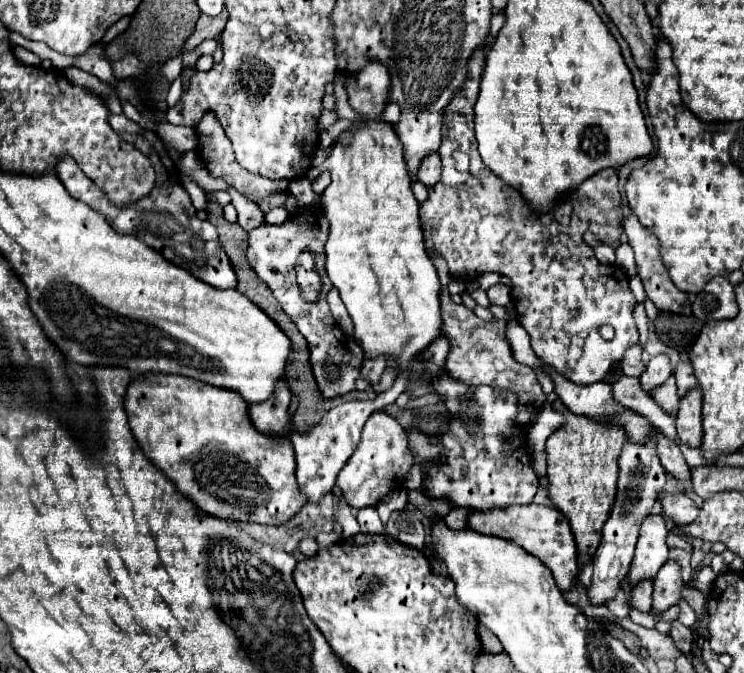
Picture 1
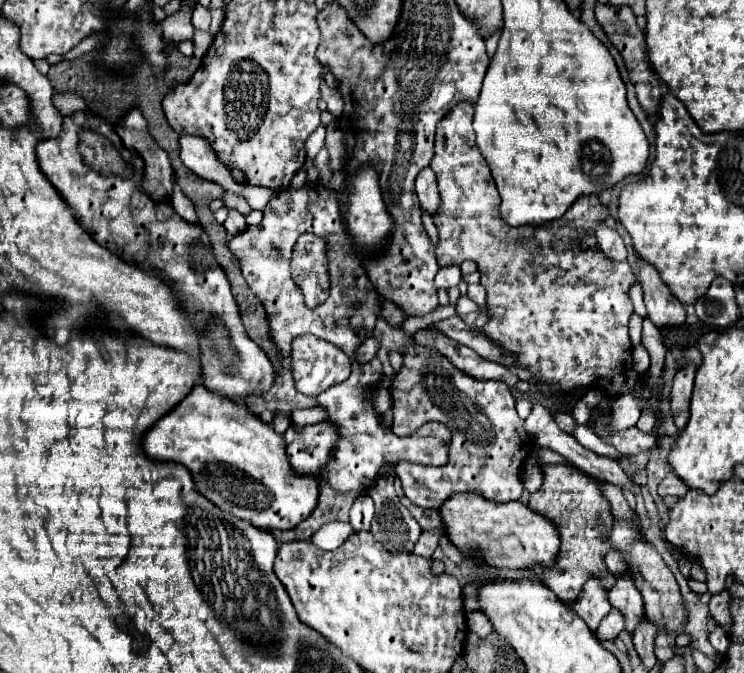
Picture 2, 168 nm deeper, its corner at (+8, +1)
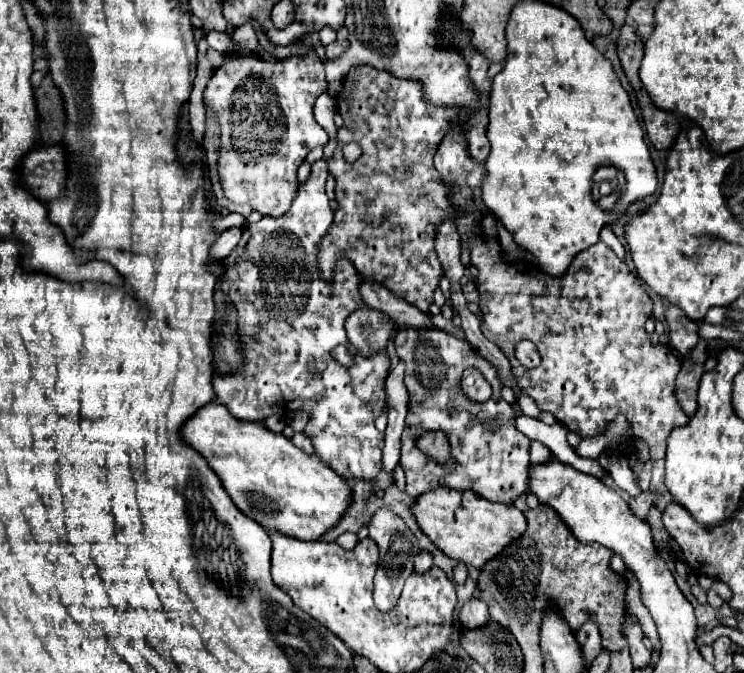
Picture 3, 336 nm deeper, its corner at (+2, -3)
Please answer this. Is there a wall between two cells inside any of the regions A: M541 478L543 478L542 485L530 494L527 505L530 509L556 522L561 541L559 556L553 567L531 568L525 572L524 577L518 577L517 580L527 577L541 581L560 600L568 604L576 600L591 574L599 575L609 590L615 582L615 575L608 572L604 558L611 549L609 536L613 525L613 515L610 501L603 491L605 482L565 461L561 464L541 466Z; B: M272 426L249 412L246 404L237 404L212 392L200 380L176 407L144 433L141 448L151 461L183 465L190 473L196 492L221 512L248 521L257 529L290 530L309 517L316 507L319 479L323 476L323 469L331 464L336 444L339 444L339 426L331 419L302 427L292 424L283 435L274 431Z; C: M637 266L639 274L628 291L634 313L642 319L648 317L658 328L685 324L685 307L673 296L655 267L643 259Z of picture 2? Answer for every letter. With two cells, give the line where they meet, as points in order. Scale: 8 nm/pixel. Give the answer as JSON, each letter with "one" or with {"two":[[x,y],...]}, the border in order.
{"A":"one","B":{"two":[[283,435],[284,452],[292,469],[298,475],[311,476],[318,480]]},"C":{"two":[[636,278],[643,290],[642,298],[647,310],[647,316]]}}

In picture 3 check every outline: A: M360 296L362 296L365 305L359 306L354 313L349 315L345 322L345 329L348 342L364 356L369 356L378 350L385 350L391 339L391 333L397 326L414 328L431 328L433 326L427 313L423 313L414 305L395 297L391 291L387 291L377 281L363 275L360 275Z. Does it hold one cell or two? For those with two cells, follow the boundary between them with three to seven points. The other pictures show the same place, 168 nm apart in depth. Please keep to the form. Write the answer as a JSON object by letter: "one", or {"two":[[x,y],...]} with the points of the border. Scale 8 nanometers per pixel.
{"A":{"two":[[365,304],[377,308],[386,314],[396,326]]}}

